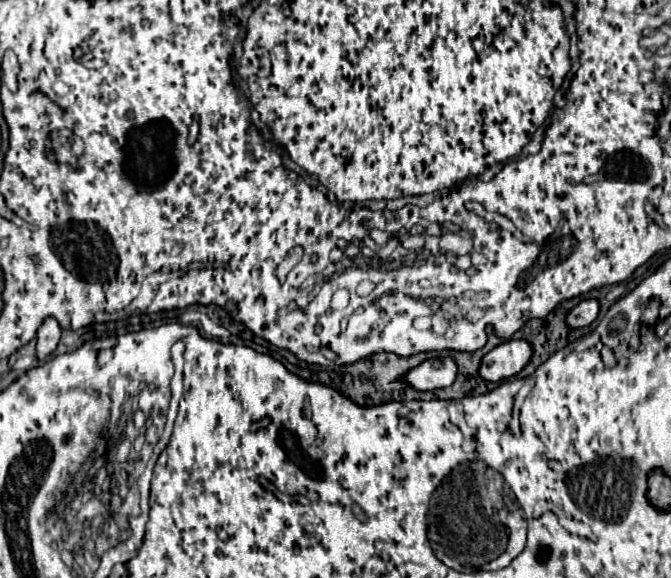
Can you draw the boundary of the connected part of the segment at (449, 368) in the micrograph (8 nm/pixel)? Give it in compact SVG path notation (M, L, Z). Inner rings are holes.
M451 357L427 359L419 367L411 369L405 381L417 391L433 391L453 385L457 377L457 363Z

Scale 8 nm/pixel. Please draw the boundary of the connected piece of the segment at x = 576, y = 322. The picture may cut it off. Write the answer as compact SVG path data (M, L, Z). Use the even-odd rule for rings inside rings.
M585 299L581 301L575 309L571 309L571 313L567 315L567 325L577 329L577 327L585 327L589 323L593 323L599 315L599 301L597 299Z

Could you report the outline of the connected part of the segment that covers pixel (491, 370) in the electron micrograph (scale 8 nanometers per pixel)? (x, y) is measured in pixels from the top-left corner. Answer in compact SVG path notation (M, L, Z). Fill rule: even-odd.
M525 339L505 341L489 351L481 361L481 377L487 381L503 381L507 377L517 375L531 359L533 349Z

